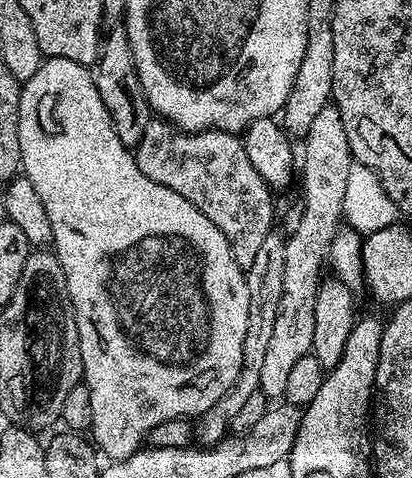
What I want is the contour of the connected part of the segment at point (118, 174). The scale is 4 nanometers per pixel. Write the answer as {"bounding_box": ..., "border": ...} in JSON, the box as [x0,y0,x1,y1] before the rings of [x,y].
{"bounding_box":[19,57,249,461],"border":[[[48,57],[37,75],[33,75],[33,79],[22,82],[19,91],[19,138],[22,172],[37,191],[38,198],[48,212],[49,223],[52,224],[53,252],[61,263],[61,271],[65,271],[65,283],[75,312],[83,360],[82,380],[89,389],[92,403],[89,433],[104,458],[124,461],[138,449],[144,448],[153,427],[166,421],[197,419],[205,411],[209,411],[209,407],[213,407],[213,403],[217,403],[217,399],[221,399],[221,395],[225,395],[229,387],[233,387],[241,371],[245,331],[249,327],[247,278],[244,270],[237,267],[229,243],[220,229],[213,227],[213,223],[209,223],[209,219],[205,219],[205,215],[201,215],[201,211],[197,211],[197,207],[193,207],[189,199],[181,199],[177,191],[169,191],[169,187],[161,187],[161,183],[153,183],[153,179],[141,175],[141,167],[137,167],[134,152],[125,143],[121,143],[121,139],[117,139],[117,131],[113,131],[113,121],[109,111],[105,111],[105,103],[101,103],[101,95],[97,95],[95,78],[88,66],[73,63],[73,59]]]}

